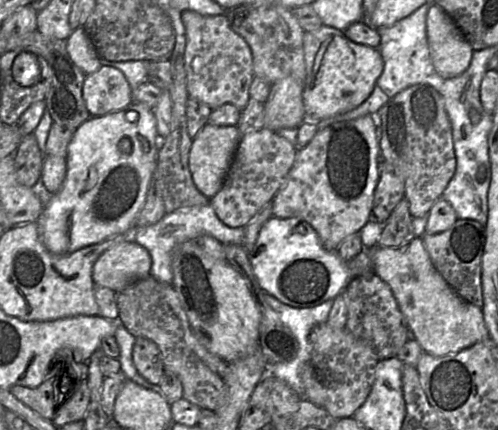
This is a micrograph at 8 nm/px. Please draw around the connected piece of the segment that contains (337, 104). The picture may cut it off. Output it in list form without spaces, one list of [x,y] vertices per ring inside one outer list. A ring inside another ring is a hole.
[[[322,25],[314,31],[305,31],[303,47],[306,66],[306,81],[302,92],[306,121],[320,121],[349,112],[361,105],[372,93],[384,67],[378,48],[355,43],[343,31]]]

